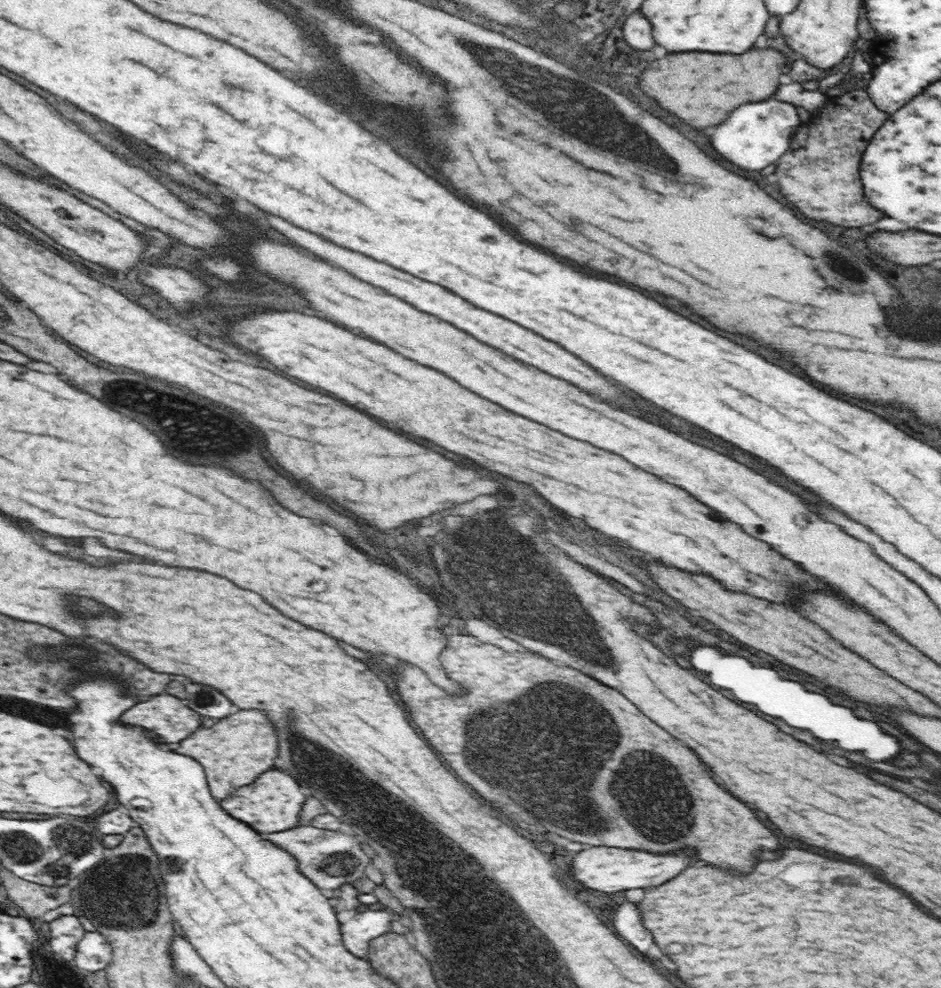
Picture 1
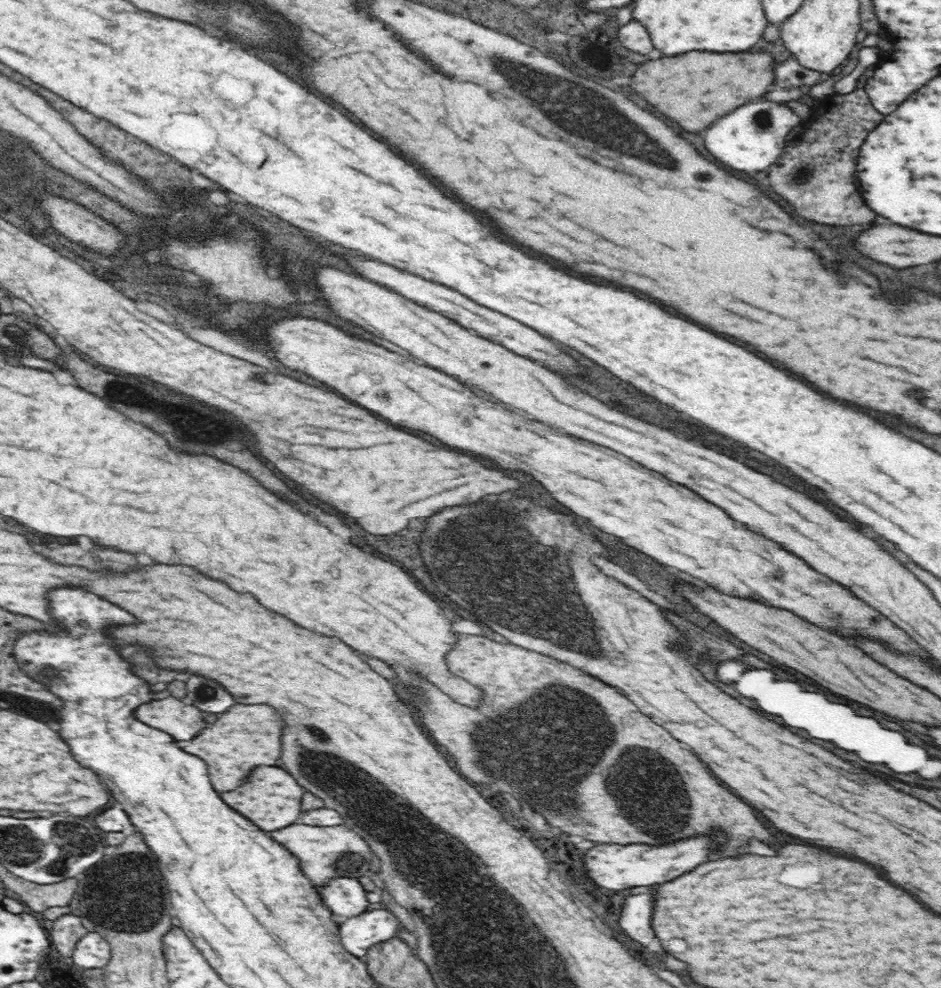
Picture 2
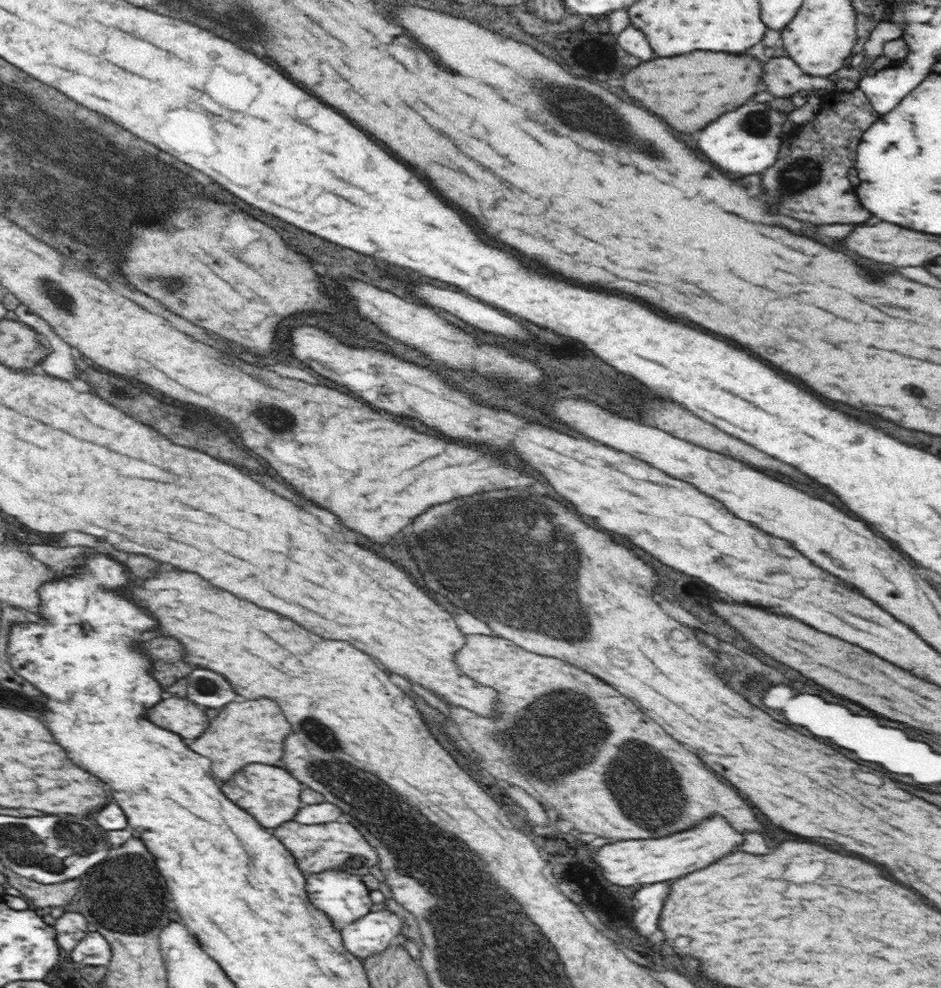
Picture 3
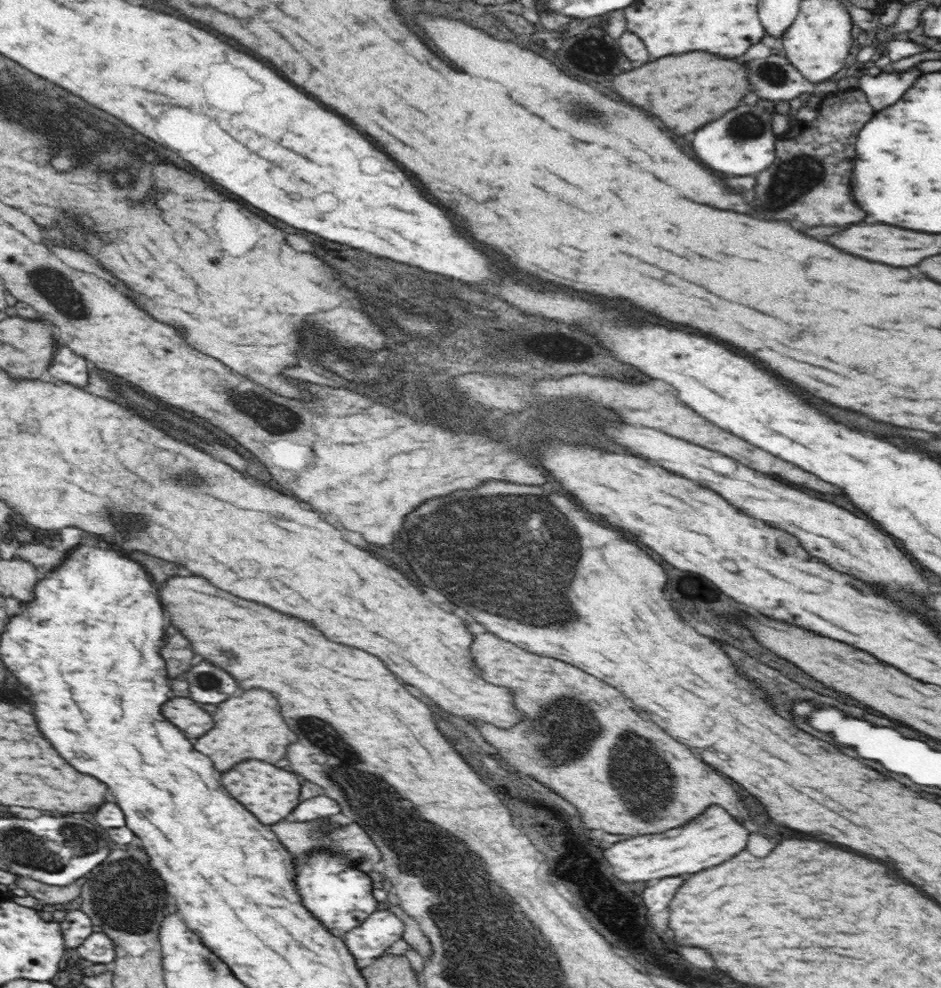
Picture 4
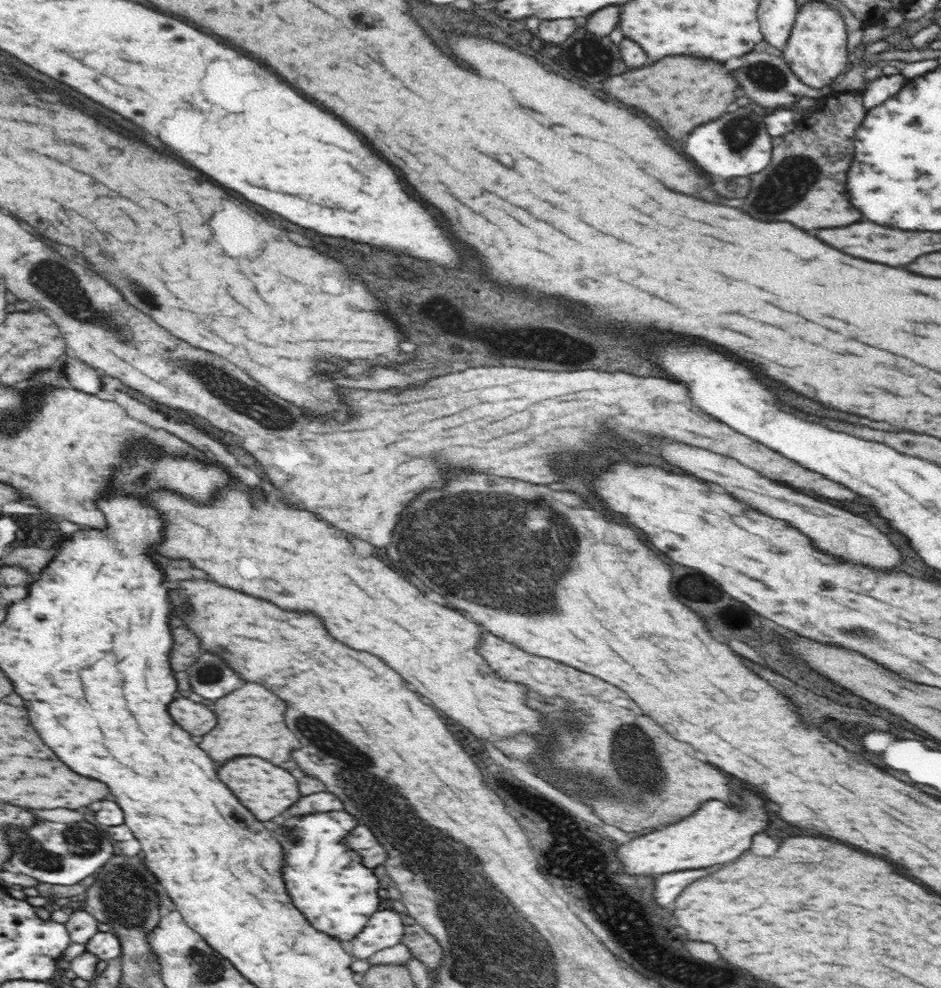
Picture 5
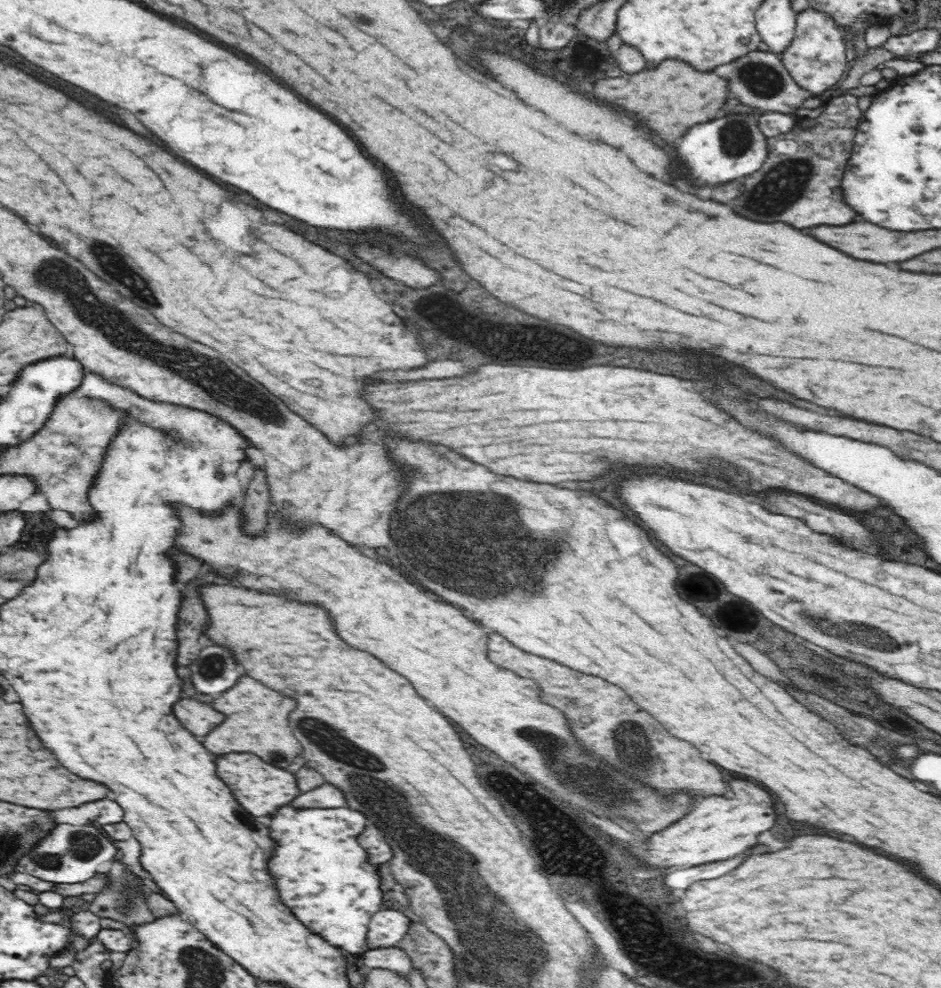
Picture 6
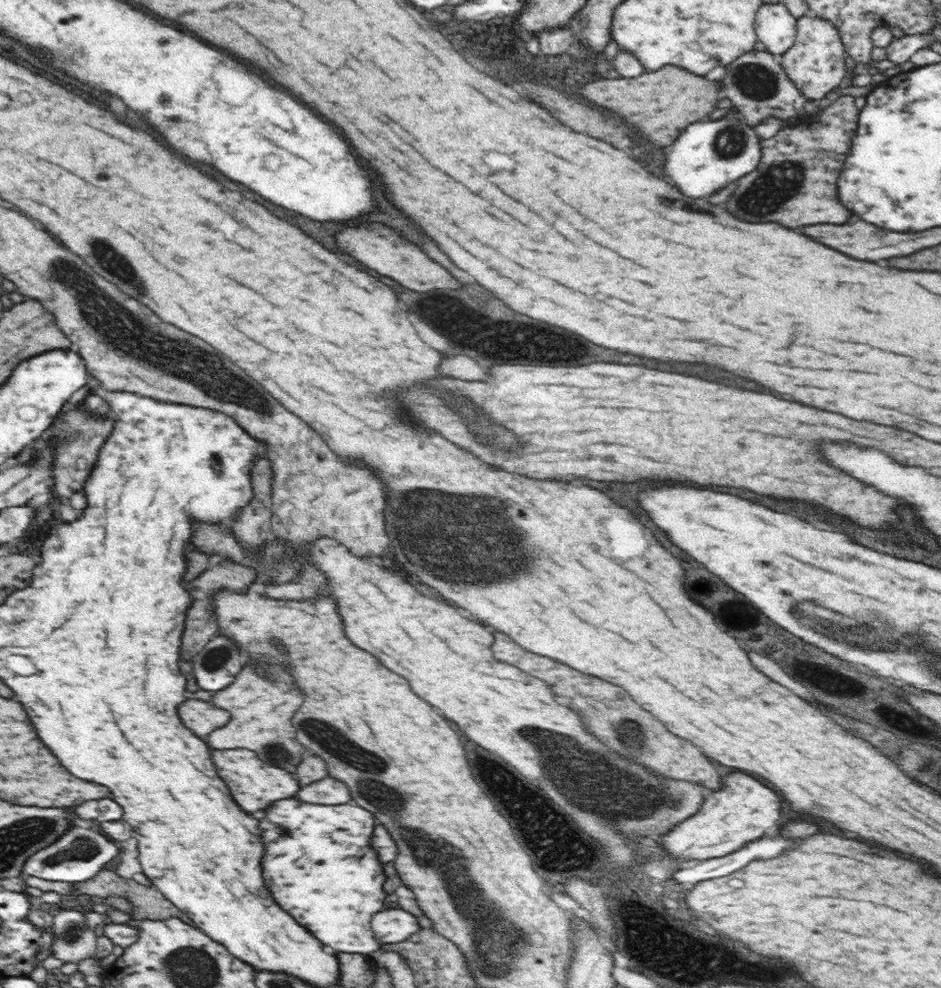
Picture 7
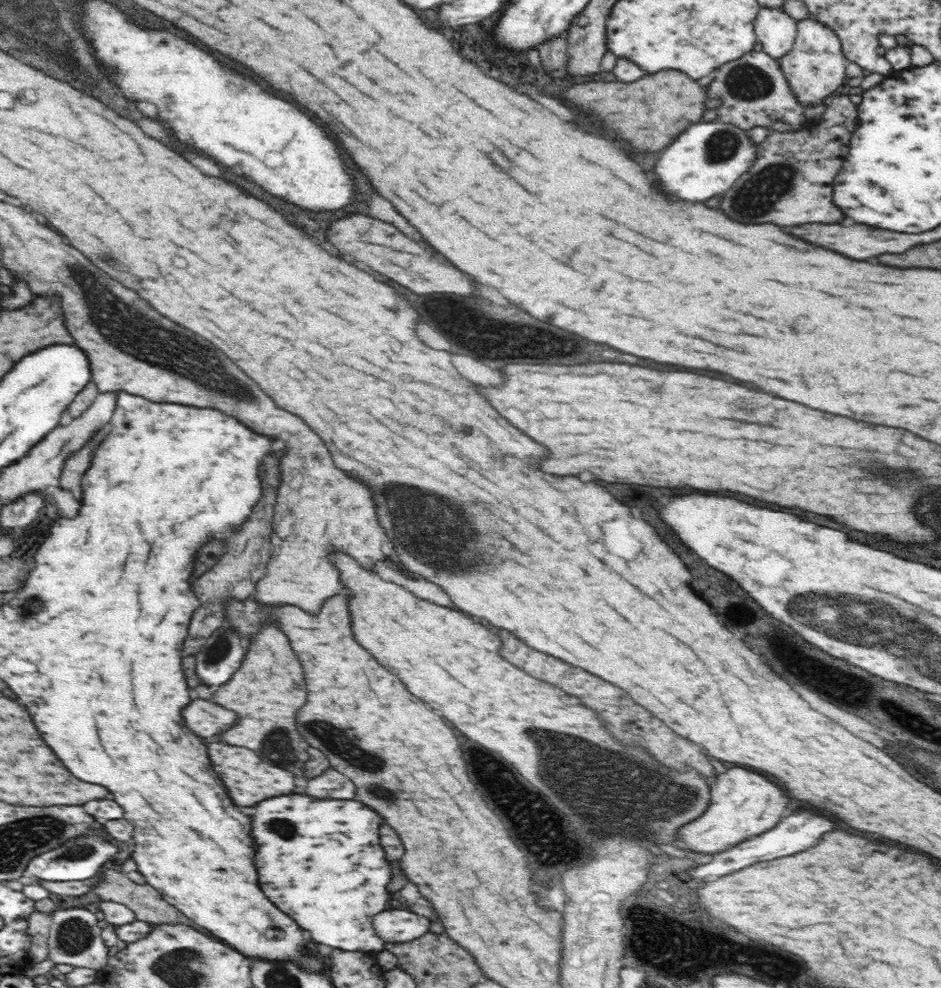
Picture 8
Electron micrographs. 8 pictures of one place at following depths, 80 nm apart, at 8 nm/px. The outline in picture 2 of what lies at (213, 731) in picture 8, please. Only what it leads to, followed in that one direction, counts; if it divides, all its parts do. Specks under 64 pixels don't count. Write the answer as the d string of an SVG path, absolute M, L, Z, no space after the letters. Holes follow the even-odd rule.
M170 695L164 700L154 700L136 708L136 718L152 728L158 728L176 740L192 740L208 723L204 722L202 710L190 705L186 700Z

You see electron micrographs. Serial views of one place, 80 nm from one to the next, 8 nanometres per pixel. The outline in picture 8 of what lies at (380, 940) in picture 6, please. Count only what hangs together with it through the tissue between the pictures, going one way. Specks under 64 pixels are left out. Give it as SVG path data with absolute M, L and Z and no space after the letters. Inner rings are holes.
M405 907L384 910L372 918L376 934L385 943L406 943L430 930L430 919L418 916Z

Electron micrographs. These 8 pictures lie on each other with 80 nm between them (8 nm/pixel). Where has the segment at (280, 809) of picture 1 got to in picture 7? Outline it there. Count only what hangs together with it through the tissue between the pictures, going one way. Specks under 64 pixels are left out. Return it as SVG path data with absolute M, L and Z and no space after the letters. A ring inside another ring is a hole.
M246 748L212 750L212 760L216 764L218 776L228 784L234 800L240 804L242 810L248 810L248 812L264 810L268 804L276 800L284 800L298 792L298 782L292 778L290 772L276 766L268 766L256 756L256 752L250 752Z

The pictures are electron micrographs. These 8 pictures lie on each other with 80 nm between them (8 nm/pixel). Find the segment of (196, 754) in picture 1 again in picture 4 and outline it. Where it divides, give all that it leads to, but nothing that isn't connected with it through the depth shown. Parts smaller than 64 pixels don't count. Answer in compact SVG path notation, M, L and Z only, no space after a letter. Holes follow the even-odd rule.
M246 690L238 698L228 698L216 706L212 716L216 726L204 734L194 744L194 748L206 754L218 772L226 772L234 764L250 758L276 764L278 760L286 758L288 744L296 742L296 734L284 724L280 716L278 700L264 690Z

